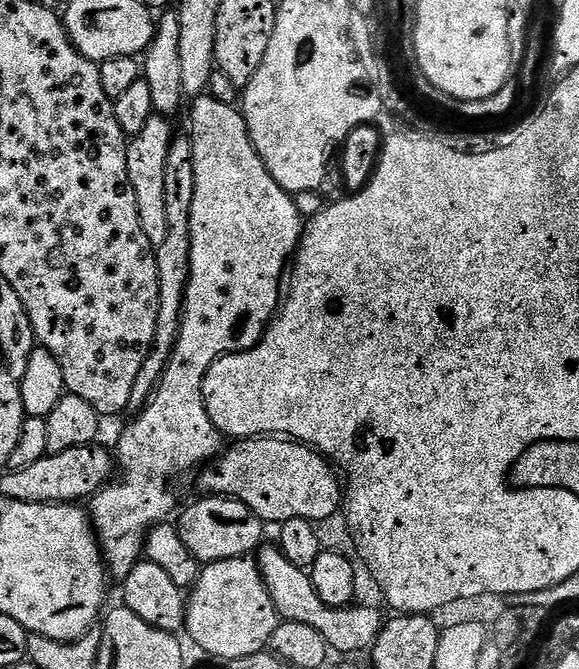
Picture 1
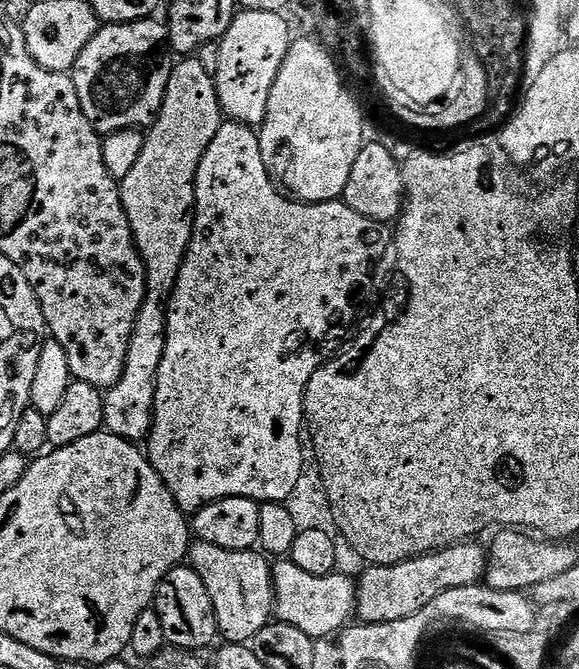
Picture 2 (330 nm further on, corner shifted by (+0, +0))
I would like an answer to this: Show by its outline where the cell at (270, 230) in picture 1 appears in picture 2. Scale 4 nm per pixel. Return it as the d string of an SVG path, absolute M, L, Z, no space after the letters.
M221 123L218 134L214 134L214 142L206 146L206 154L202 154L202 162L198 166L192 237L188 253L184 255L180 267L178 282L168 300L168 337L164 357L156 375L152 429L146 437L148 461L152 463L154 470L158 470L174 502L185 514L194 514L210 502L235 496L257 502L288 501L292 485L298 482L302 471L300 429L302 432L306 426L304 395L308 376L312 376L312 368L320 364L320 344L324 344L324 336L328 336L328 340L336 340L336 336L340 336L340 332L344 332L344 328L352 324L352 292L360 288L360 280L364 280L364 272L368 272L372 256L376 256L376 252L380 252L380 248L384 248L389 242L390 232L385 225L370 218L362 218L362 214L350 210L350 206L340 200L331 200L325 204L301 204L300 201L289 198L276 187L266 170L266 162L262 162L259 135L246 124Z

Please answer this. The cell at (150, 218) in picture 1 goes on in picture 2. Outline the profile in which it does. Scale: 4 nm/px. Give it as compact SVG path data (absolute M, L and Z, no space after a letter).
M184 58L173 63L170 82L166 86L164 101L156 121L147 129L142 154L134 165L134 170L119 181L122 206L126 210L126 218L130 222L130 230L134 234L136 248L144 263L146 272L146 288L142 306L138 310L138 318L134 322L132 337L126 350L126 360L122 376L113 388L103 393L104 428L123 440L140 442L152 429L152 411L154 410L154 394L156 393L156 375L158 366L164 357L166 346L166 326L168 325L168 300L172 296L174 286L178 282L180 267L184 255L188 253L192 237L192 222L196 211L196 175L202 162L202 154L206 154L206 146L214 142L214 134L218 134L222 123L222 113L216 82L213 76L206 74L206 66L202 66L199 58Z

